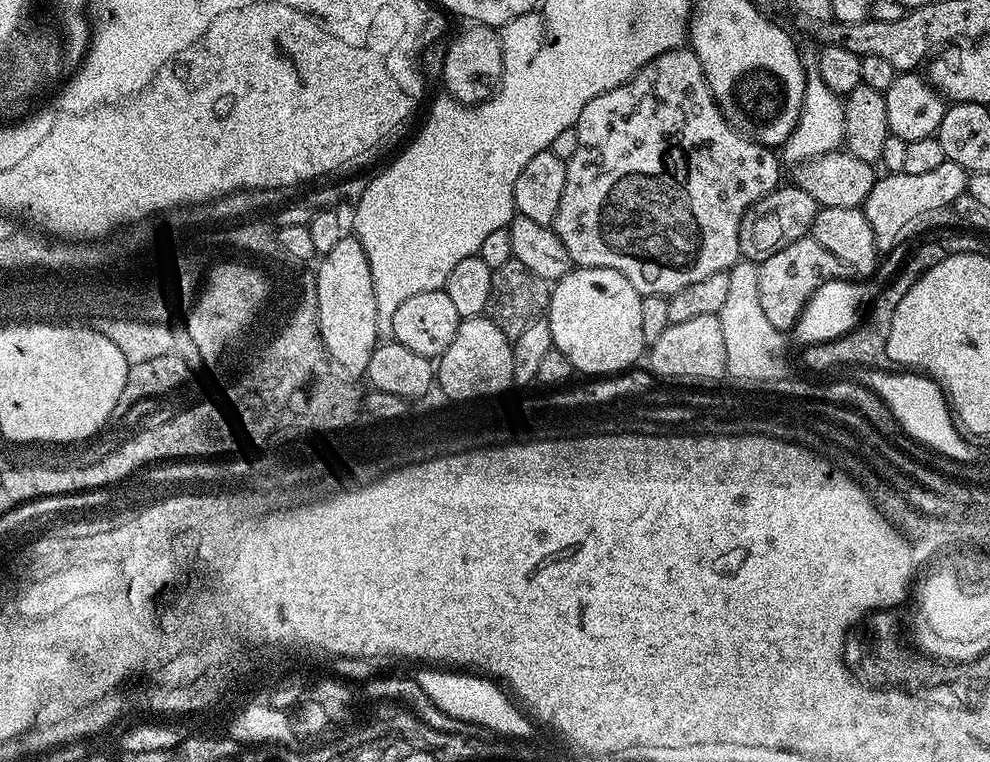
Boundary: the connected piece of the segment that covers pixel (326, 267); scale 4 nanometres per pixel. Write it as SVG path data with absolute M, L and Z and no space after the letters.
M346 234L334 250L319 257L314 273L320 336L324 339L328 355L349 372L349 377L363 377L368 371L370 354L374 354L378 343L378 302L374 302L374 278L370 274L366 250L355 235Z

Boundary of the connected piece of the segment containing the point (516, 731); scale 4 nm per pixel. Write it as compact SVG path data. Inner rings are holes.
M422 666L412 674L412 679L419 685L421 695L433 703L436 708L465 722L465 725L476 724L486 728L492 734L502 738L514 740L527 740L534 734L533 722L523 709L507 694L501 685L486 676L470 672L459 672Z

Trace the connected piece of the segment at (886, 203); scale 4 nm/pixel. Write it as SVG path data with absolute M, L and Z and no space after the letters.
M944 159L938 170L929 170L927 174L906 174L905 172L889 172L881 175L864 199L862 211L874 230L876 247L881 253L895 249L895 238L898 230L919 213L929 210L951 208L955 200L965 195L969 173L962 166Z

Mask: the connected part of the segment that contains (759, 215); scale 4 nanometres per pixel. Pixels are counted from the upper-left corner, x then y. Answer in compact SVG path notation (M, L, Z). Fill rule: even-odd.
M782 184L758 203L749 208L739 228L739 246L741 255L748 260L760 263L784 249L790 242L798 241L807 235L819 212L817 201L806 191L793 184Z

